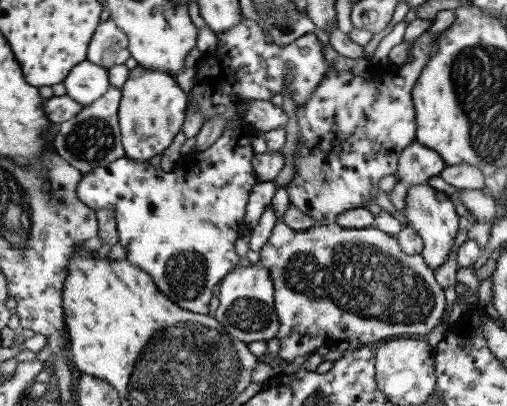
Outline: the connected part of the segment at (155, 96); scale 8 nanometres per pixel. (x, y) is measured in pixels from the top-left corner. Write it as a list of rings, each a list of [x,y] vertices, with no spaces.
[[[137,65],[128,71],[127,80],[119,90],[117,113],[124,156],[148,161],[157,153],[165,153],[174,135],[180,131],[186,109],[187,95],[179,88],[175,77],[163,71],[147,71]]]

